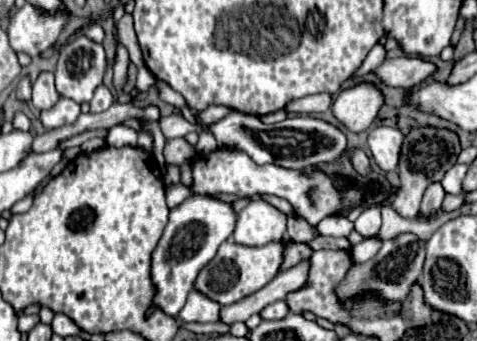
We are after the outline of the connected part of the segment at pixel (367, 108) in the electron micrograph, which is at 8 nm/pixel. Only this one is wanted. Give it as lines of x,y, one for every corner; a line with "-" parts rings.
359,83
355,87
343,89
337,95
333,103
333,115
351,131
359,133
369,129
369,125
375,121
383,101
383,93
373,83

